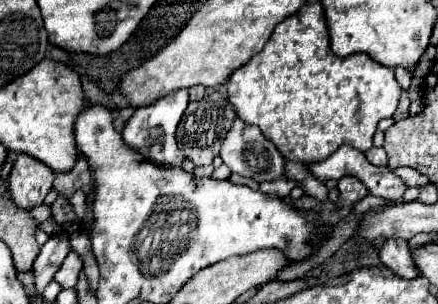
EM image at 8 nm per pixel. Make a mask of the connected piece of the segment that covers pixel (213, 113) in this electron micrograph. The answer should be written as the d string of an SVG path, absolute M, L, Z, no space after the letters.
M219 91L203 97L201 101L191 101L177 127L177 143L179 143L181 153L195 165L211 165L213 159L219 155L221 143L225 135L231 131L235 119L237 115L233 111L233 105Z

